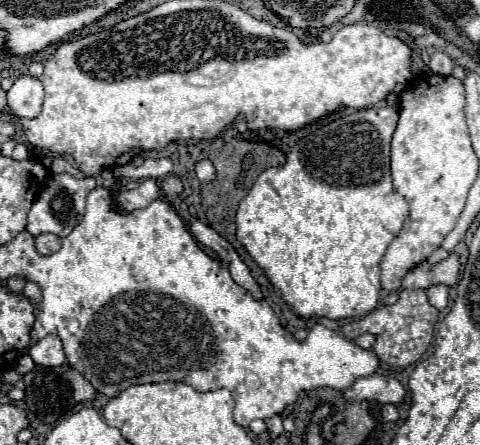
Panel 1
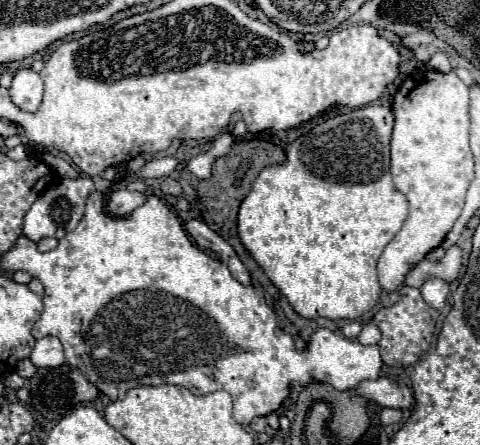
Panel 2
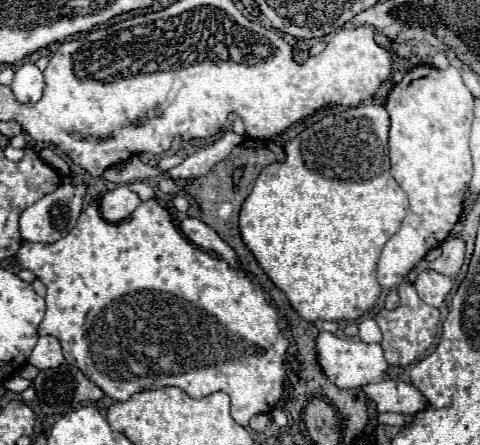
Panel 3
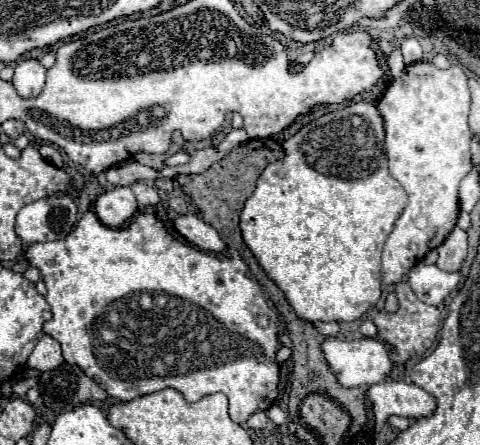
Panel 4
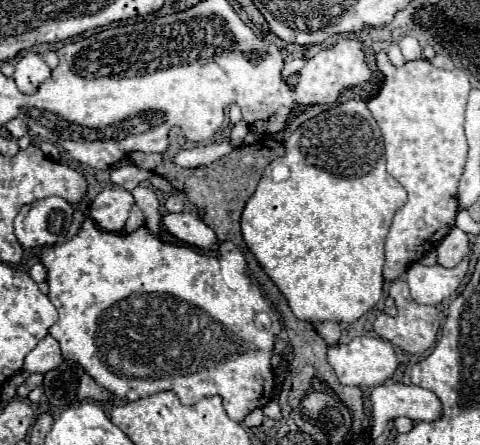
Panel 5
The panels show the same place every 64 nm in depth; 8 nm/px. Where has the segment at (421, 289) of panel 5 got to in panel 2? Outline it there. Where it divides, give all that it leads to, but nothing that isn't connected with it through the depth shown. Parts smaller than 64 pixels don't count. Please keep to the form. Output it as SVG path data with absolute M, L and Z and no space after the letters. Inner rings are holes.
M428 278L422 286L422 296L424 296L426 304L430 304L436 310L444 308L448 292L450 292L450 286L440 278Z

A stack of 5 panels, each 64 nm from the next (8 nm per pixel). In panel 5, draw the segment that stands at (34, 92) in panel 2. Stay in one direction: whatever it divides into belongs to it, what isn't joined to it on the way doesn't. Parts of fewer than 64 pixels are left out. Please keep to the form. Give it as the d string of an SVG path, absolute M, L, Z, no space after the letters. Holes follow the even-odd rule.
M28 52L26 56L22 56L16 64L14 70L14 82L20 88L20 92L24 94L32 94L36 92L36 88L50 76L50 68L46 66L44 58L36 52Z

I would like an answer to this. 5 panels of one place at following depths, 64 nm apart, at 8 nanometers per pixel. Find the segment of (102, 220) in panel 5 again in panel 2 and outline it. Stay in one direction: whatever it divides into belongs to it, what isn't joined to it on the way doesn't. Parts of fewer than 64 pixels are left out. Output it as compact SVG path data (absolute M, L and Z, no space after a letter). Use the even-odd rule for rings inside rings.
M146 186L146 192L130 192L130 190L116 190L110 194L108 198L108 206L106 210L112 216L126 216L130 214L134 208L142 206L150 196L154 194L152 186ZM134 194L134 196L132 196ZM134 206L134 208L132 208Z

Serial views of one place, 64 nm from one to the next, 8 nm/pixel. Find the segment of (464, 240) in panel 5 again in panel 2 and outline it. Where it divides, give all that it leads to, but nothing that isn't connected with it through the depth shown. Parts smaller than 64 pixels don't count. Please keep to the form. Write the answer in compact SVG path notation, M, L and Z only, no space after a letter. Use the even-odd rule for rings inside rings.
M452 246L446 250L446 256L438 262L430 262L430 260L422 260L420 264L416 264L408 274L404 284L412 286L412 288L420 288L424 284L426 278L440 278L446 280L448 284L452 284L462 268L462 250L458 246Z

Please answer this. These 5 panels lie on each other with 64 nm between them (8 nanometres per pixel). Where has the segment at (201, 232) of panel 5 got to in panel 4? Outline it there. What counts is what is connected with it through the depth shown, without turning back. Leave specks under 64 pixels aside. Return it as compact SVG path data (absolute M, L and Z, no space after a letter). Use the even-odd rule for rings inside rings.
M186 214L186 216L176 218L174 228L188 242L198 246L200 250L206 250L206 252L224 252L226 250L226 244L222 242L222 238L218 238L218 232L194 214Z

